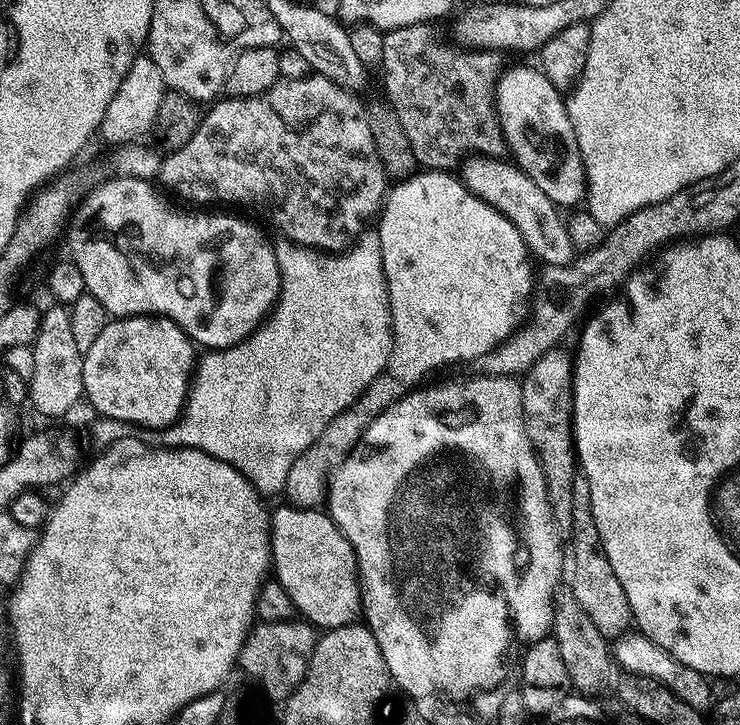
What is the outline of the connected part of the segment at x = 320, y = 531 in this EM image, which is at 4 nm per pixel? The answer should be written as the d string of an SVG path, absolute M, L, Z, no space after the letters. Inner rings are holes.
M287 506L271 513L272 517L272 563L274 578L286 586L286 594L294 601L297 613L307 623L320 630L341 628L357 623L362 612L362 589L360 573L356 571L356 555L350 542L342 534L327 511L316 508Z

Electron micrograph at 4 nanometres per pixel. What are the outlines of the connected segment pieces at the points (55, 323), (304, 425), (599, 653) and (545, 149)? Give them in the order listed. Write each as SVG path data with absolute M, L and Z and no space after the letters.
M60 306L43 313L37 338L30 345L34 354L34 374L30 381L30 404L44 416L64 416L84 396L82 366L84 357L70 330L70 314Z
M364 230L360 232L354 240L354 246L345 247L343 250L333 254L328 250L309 248L303 244L296 244L295 241L287 238L277 239L274 247L276 249L276 257L278 258L278 270L280 271L280 289L279 296L272 305L271 311L268 312L263 323L251 335L245 337L244 340L238 341L237 344L229 348L205 351L203 353L205 356L201 360L199 357L195 361L192 378L188 385L188 398L184 401L182 415L176 423L171 428L149 430L141 428L138 424L127 424L118 418L100 416L92 424L93 438L100 443L100 446L107 446L118 442L122 438L133 436L135 440L151 444L153 448L197 448L214 458L218 458L222 462L226 462L230 466L234 466L234 470L241 472L255 486L256 491L261 496L271 498L271 496L281 495L286 486L286 478L290 474L290 466L318 439L322 434L322 430L326 430L329 422L342 410L350 407L364 393L366 386L370 386L370 382L374 382L374 378L378 378L378 374L384 370L386 362L390 358L390 350L392 349L392 319L390 318L390 302L388 301L388 287L384 277L384 263L382 262L379 231L372 230L372 232L369 232L369 230Z
M560 590L556 593L550 636L558 642L562 662L566 662L566 674L570 674L570 682L577 693L596 698L600 696L599 692L613 691L618 679L618 665L614 659L613 649L610 647L609 637L603 636L598 626L590 622L586 610L578 606L570 590Z
M505 67L496 81L494 101L505 145L516 167L534 178L542 194L558 206L581 203L586 196L584 163L561 89L546 79L539 67Z

